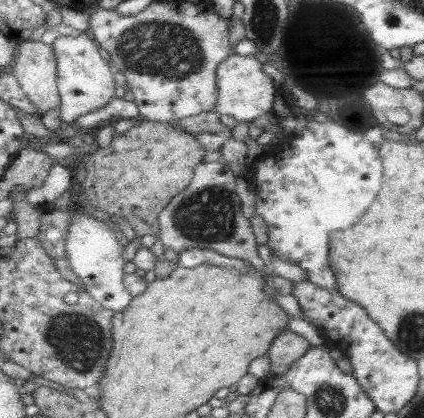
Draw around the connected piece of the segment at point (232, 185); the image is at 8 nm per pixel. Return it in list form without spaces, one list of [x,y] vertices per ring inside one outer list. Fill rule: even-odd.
[[[225,160],[201,163],[188,189],[176,196],[160,214],[162,231],[159,238],[164,246],[178,254],[189,248],[216,250],[230,257],[251,261],[252,266],[265,270],[267,262],[259,254],[259,240],[251,220],[243,212],[243,202],[237,192],[238,176]]]

